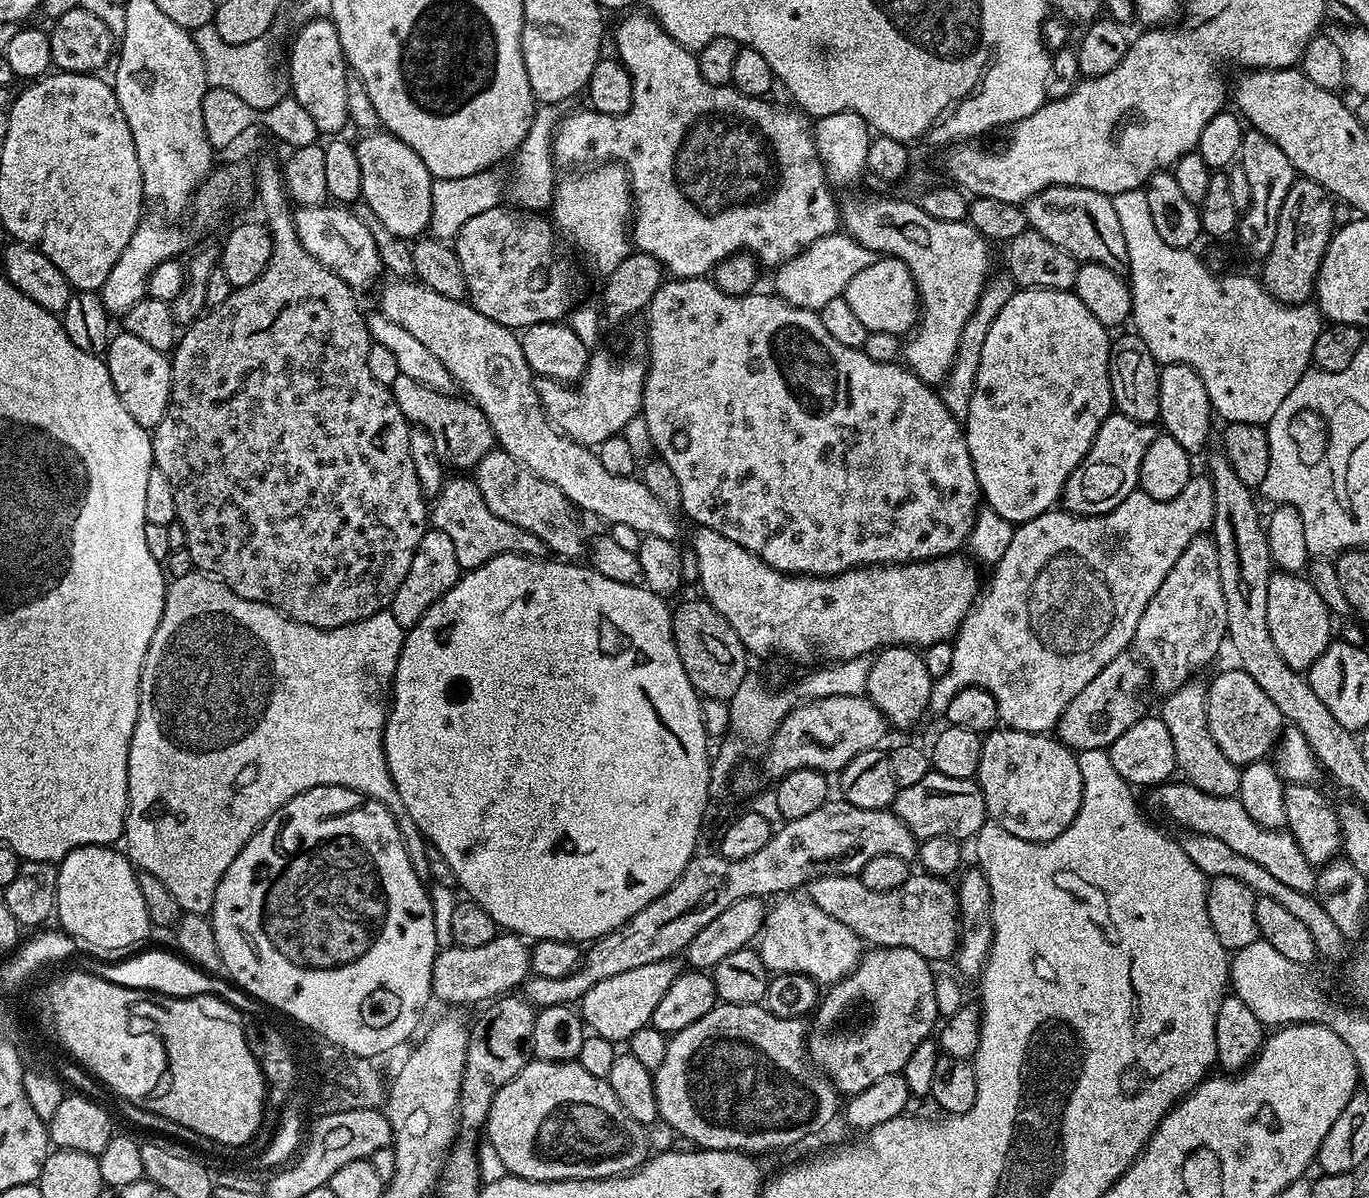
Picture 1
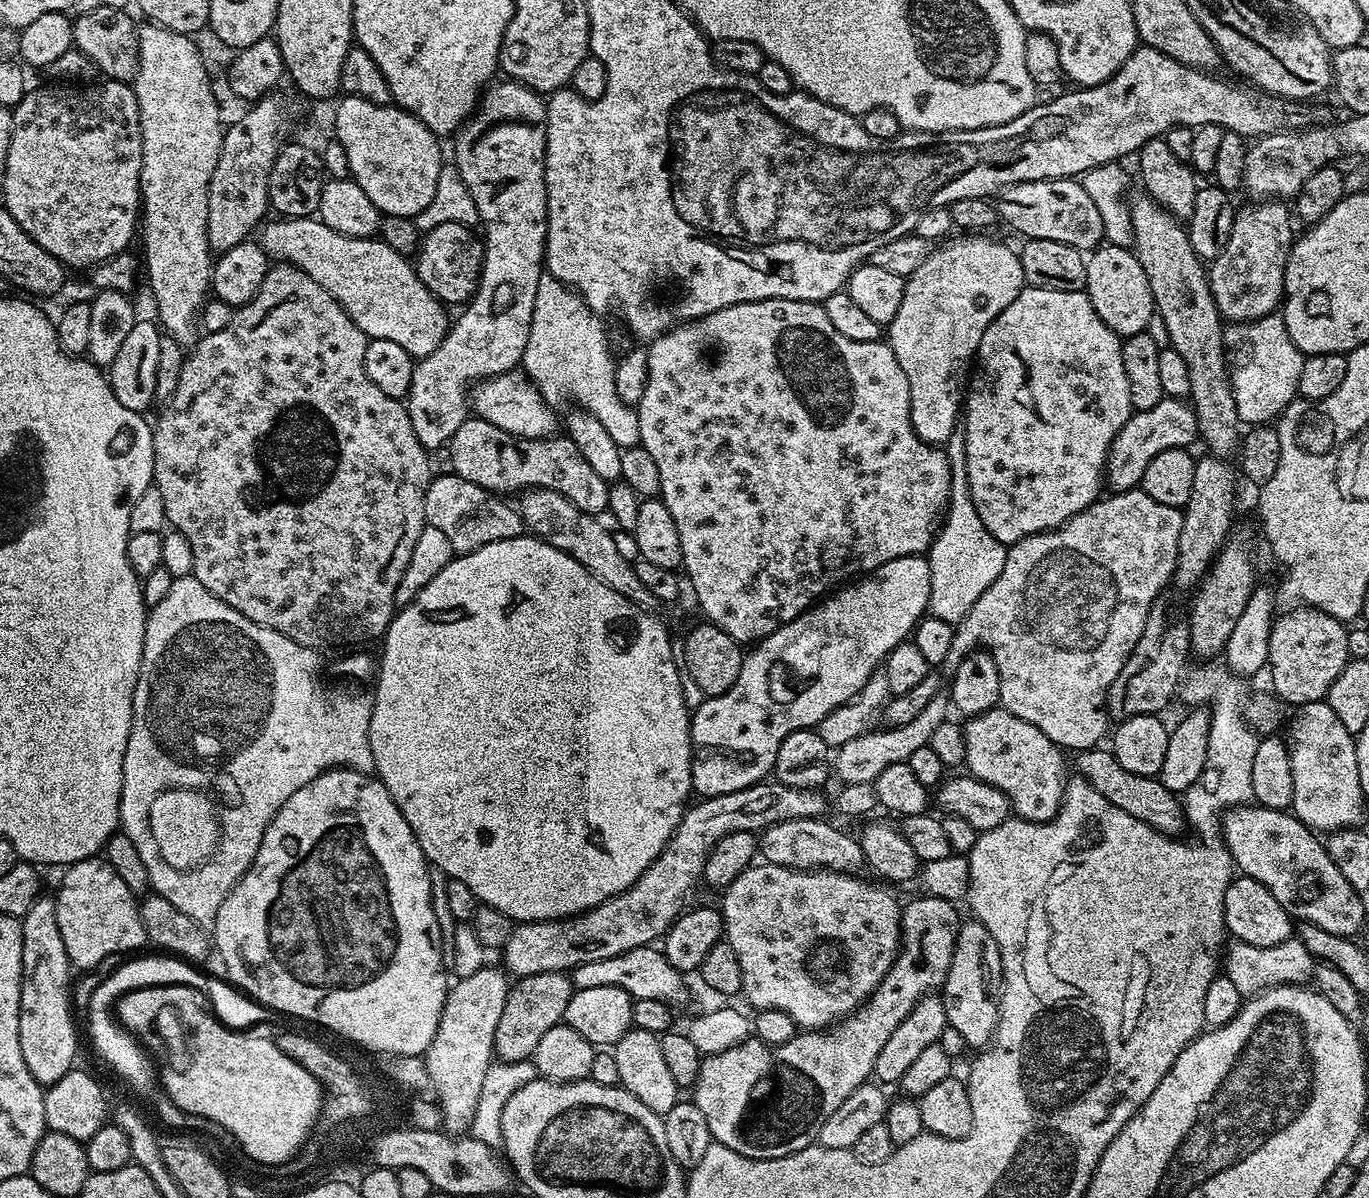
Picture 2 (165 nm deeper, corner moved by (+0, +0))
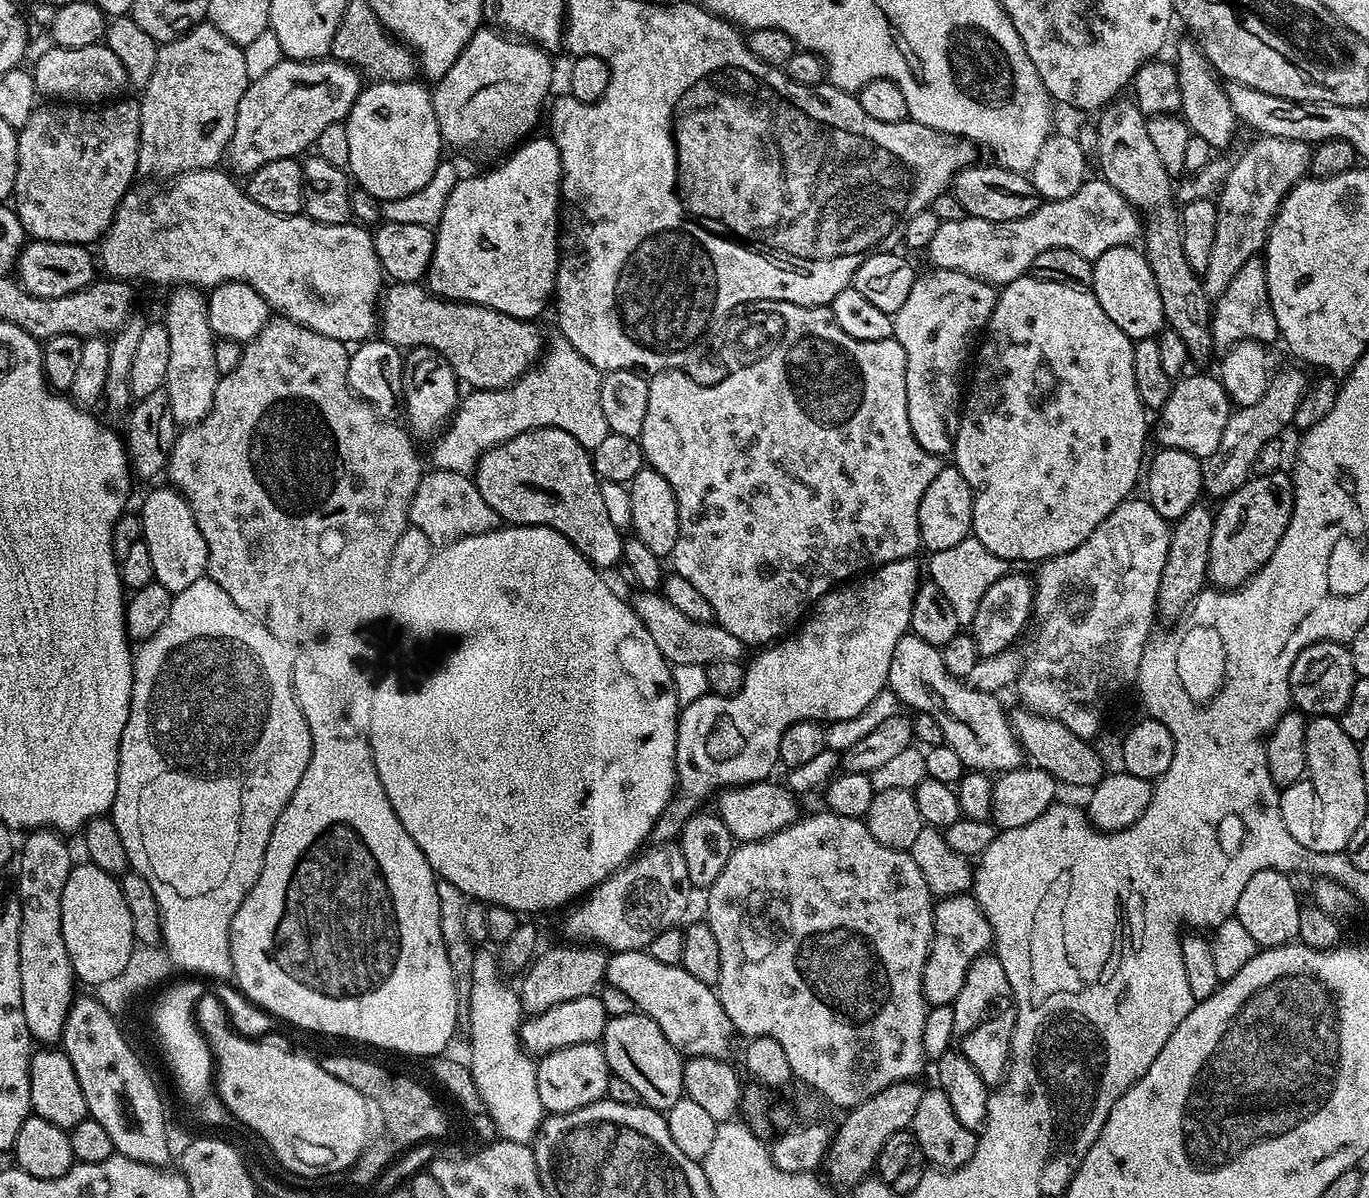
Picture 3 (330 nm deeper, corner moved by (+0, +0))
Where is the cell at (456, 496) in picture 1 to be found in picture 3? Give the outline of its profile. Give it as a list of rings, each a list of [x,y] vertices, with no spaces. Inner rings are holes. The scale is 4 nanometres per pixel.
[[[425,471],[420,477],[418,490],[414,490],[414,498],[410,502],[408,518],[411,527],[422,530],[422,534],[430,538],[433,546],[442,549],[448,544],[494,532],[501,527],[498,510],[494,510],[494,506],[489,506],[486,498],[482,498],[471,475],[463,472],[431,471]]]

